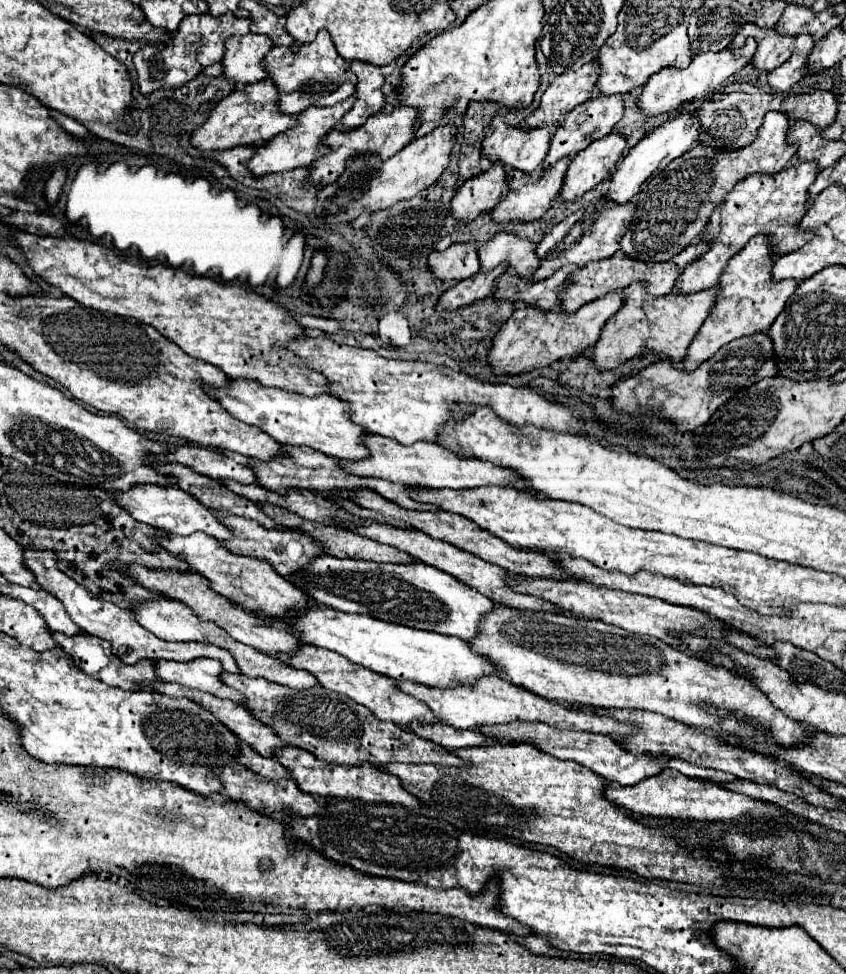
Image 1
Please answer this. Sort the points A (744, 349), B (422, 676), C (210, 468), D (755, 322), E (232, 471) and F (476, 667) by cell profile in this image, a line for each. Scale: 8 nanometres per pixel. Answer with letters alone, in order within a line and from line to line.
A
B F
C E
D

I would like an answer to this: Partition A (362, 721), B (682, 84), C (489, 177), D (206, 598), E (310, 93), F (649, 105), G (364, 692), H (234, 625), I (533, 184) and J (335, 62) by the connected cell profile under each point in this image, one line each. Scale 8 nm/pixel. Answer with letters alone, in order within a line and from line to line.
A
B F
C
D H
E J
G
I

